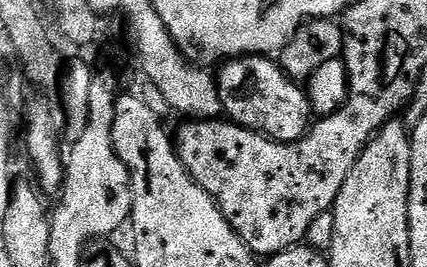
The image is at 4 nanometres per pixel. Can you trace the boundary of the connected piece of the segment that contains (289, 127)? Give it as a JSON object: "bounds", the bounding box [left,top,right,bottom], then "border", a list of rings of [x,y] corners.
{"bounds":[217,55,313,141],"border":[[[267,55],[232,57],[222,62],[217,84],[226,116],[242,129],[251,129],[271,141],[299,141],[313,124],[311,101],[302,84],[290,81],[278,60]]]}

